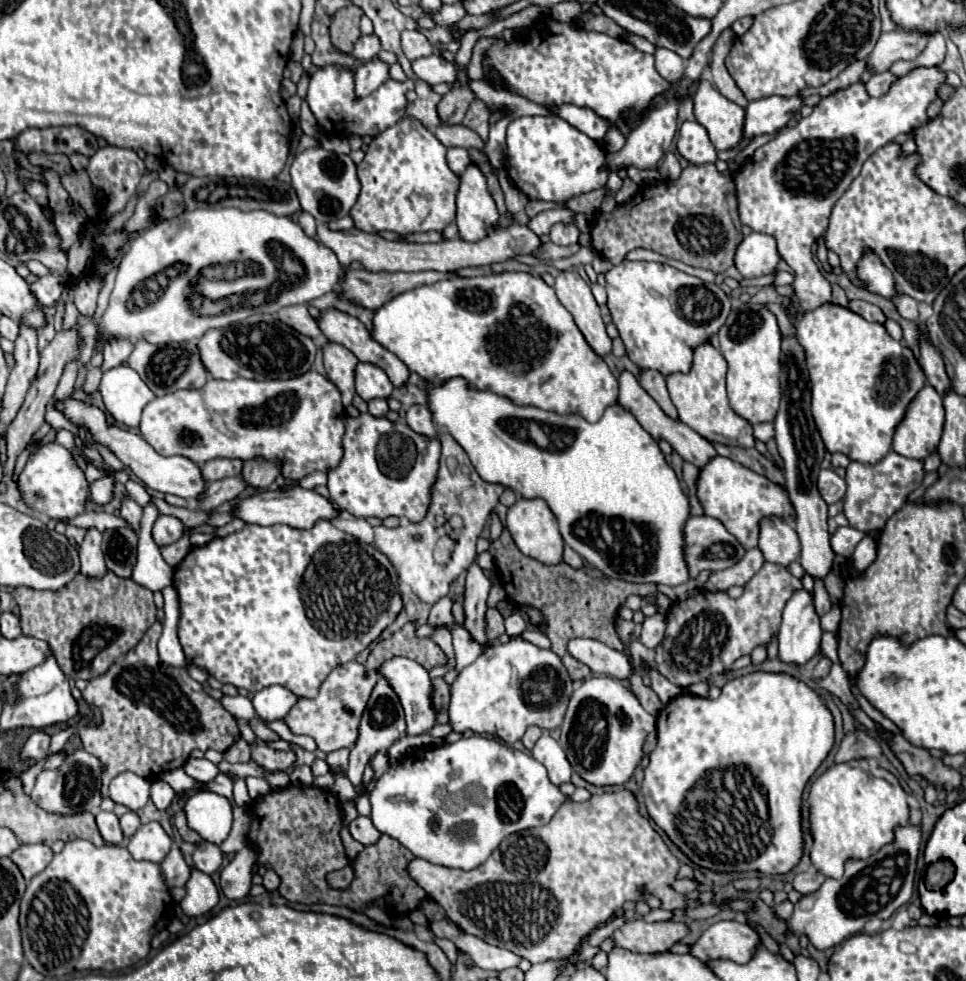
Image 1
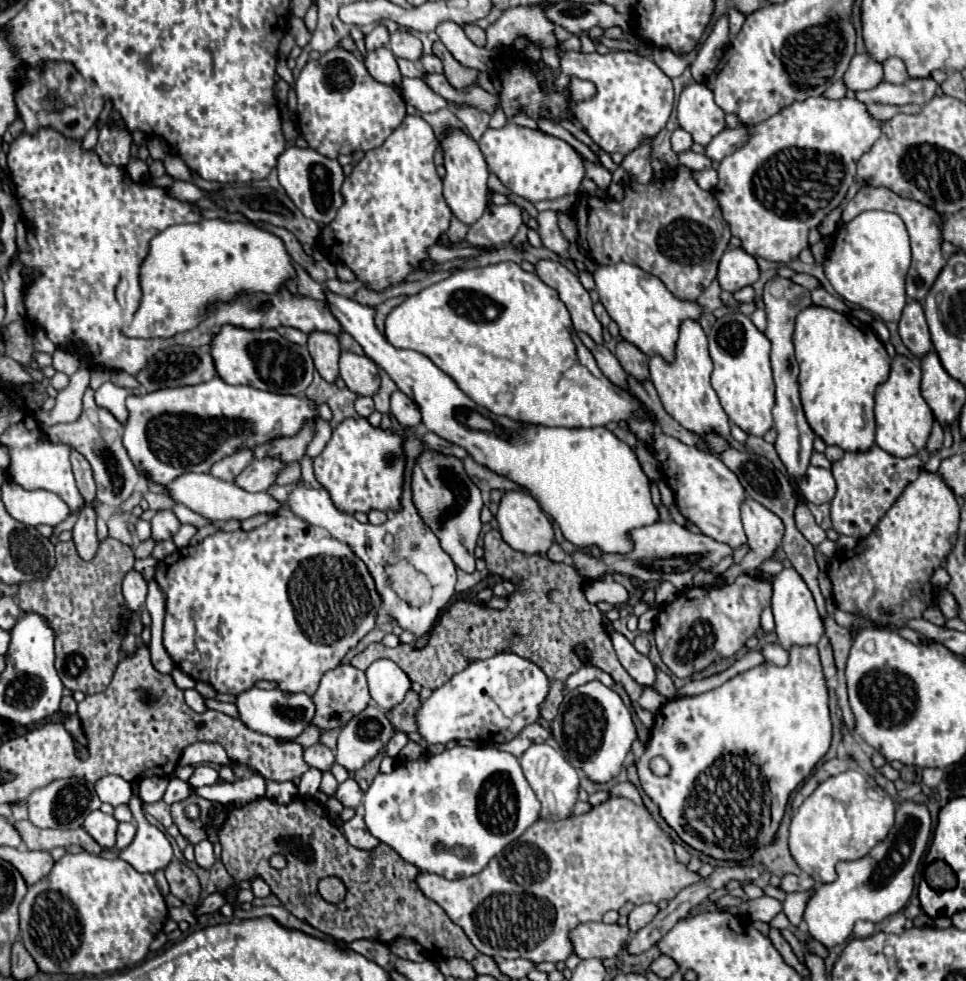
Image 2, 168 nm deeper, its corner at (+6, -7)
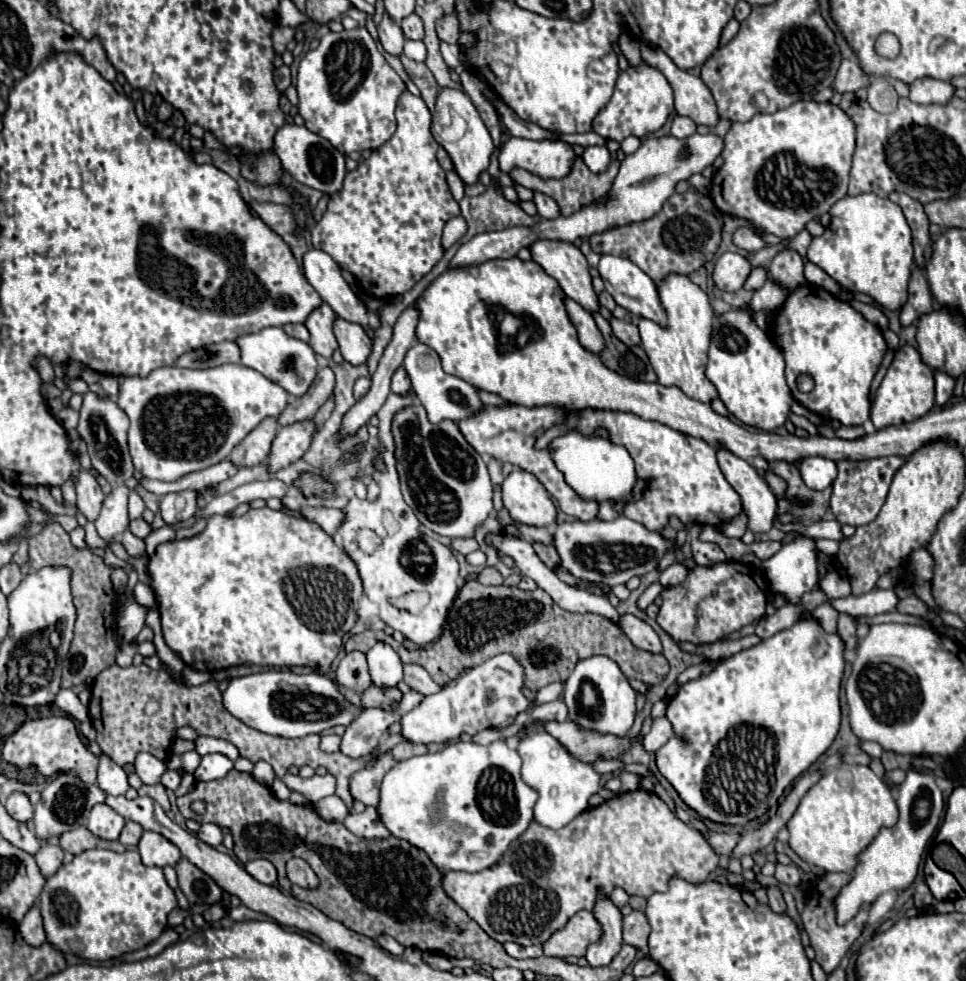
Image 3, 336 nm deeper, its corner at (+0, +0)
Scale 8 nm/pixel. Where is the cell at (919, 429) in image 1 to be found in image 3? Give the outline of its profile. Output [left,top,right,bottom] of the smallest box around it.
[870,346,934,430]

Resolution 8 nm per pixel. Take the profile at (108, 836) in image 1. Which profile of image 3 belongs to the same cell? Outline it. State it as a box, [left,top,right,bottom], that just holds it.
[88,804,126,840]

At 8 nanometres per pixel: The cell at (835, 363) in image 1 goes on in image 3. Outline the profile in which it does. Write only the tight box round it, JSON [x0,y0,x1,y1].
[766,284,886,426]

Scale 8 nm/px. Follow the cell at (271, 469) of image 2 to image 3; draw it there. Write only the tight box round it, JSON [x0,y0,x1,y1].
[268,418,316,470]

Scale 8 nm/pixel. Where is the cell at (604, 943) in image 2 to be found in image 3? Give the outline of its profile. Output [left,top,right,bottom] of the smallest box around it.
[542,910,602,958]

